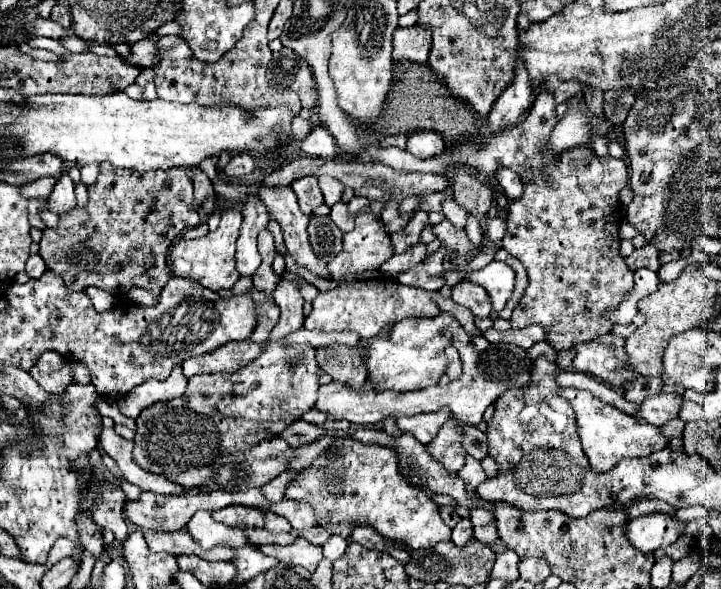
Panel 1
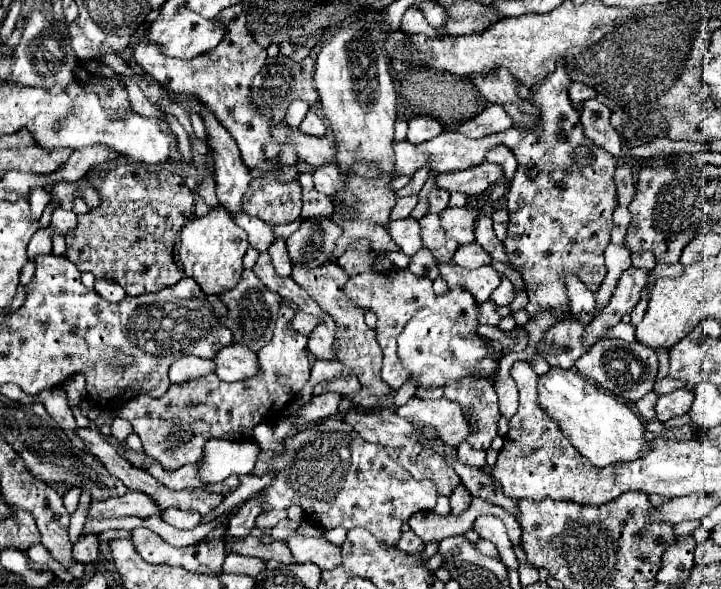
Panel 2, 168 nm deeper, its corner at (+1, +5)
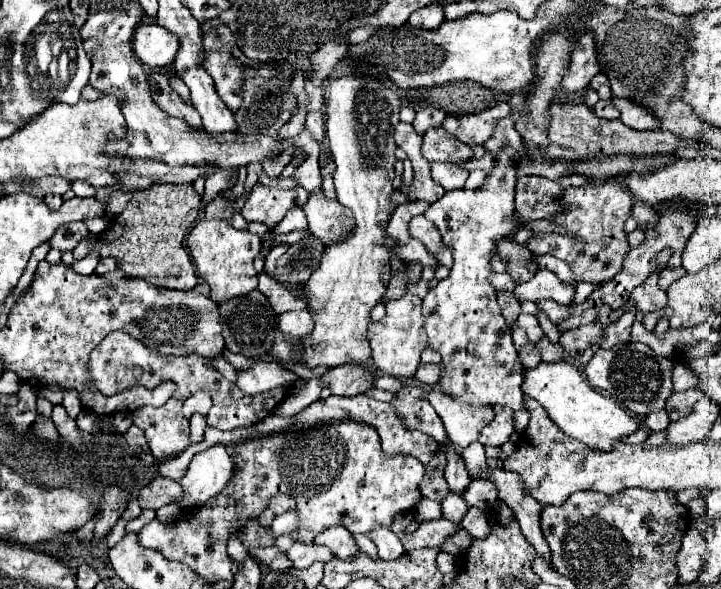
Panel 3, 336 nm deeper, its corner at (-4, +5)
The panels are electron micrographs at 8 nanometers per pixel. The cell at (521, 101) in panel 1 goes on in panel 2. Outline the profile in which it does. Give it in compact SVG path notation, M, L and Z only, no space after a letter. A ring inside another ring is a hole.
M487 106L479 116L461 124L459 130L469 138L481 138L481 136L487 136L487 134L509 130L511 126L513 126L513 120L505 112L503 106Z

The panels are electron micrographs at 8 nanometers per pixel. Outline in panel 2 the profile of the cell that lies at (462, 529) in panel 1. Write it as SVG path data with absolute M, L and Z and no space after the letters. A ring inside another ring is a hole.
M461 484L461 486L457 486L457 488L453 490L453 494L449 496L449 500L451 500L451 514L453 514L453 516L459 516L461 512L465 512L465 510L469 508L469 504L471 504L471 494L469 494L467 488Z

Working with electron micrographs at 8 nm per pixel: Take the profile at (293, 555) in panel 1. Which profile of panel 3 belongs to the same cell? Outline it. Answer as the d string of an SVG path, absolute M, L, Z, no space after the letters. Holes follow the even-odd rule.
M334 526L334 528L328 528L326 532L320 532L314 544L328 546L342 560L354 560L354 556L358 556L360 552L354 536L342 526Z

